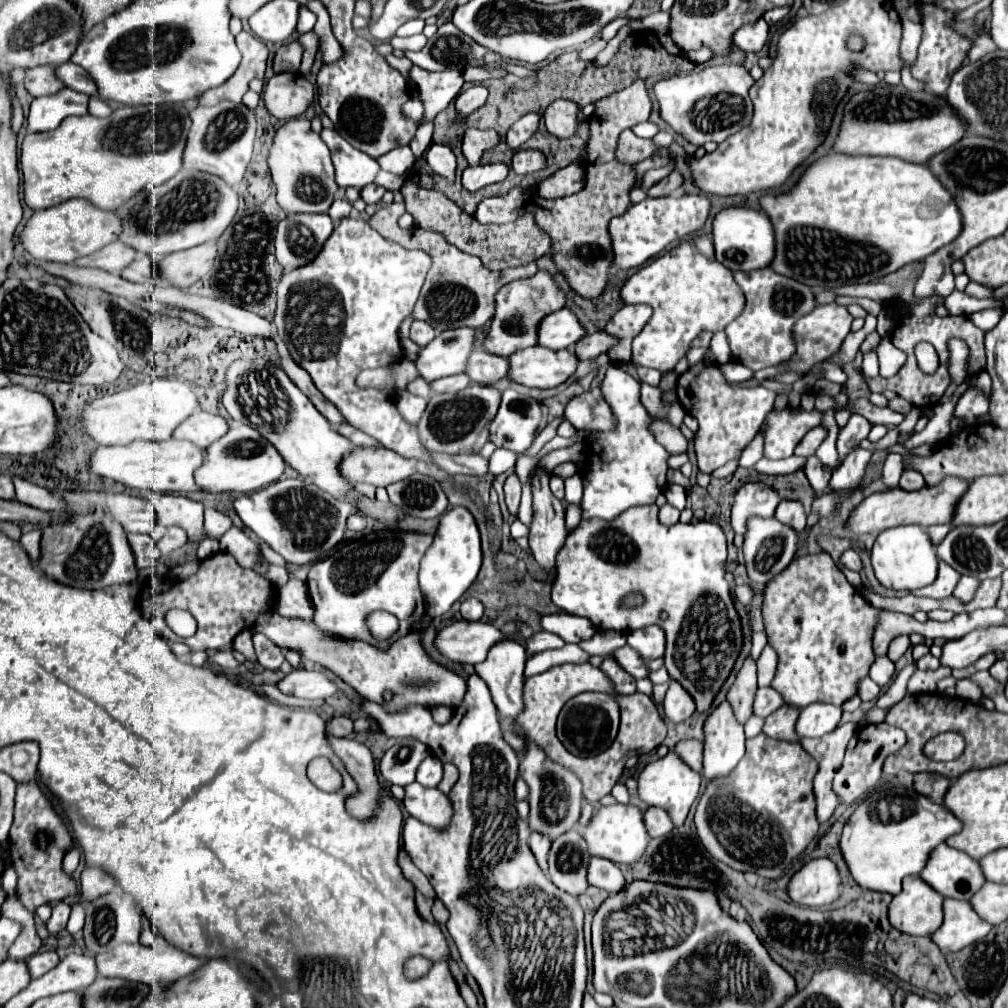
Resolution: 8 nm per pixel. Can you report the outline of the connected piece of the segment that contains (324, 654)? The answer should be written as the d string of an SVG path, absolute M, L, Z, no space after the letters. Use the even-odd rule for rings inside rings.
M268 612L258 616L254 630L266 634L274 644L280 648L292 648L302 654L302 658L308 658L312 662L320 662L324 668L332 670L338 678L342 678L346 684L350 684L360 696L378 702L388 712L400 712L402 708L408 708L412 704L434 708L434 706L458 706L462 704L462 696L466 694L466 680L458 674L450 672L448 668L432 662L426 652L422 650L420 638L416 632L410 632L396 642L390 644L388 650L380 650L368 642L360 640L338 640L334 636L328 636L312 622L306 620L294 620L294 618L282 618L278 612ZM392 690L394 700L384 702L382 692Z

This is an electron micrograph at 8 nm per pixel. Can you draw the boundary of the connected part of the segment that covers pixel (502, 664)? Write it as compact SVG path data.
M502 640L490 648L486 660L476 664L476 674L488 684L500 716L516 718L522 712L526 650L514 640Z

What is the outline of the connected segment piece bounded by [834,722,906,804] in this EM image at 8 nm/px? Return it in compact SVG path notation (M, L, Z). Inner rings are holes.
M886 722L868 724L868 726L858 728L854 732L850 744L848 744L848 750L846 750L846 756L844 756L844 764L842 764L842 768L838 770L838 774L834 778L834 792L838 794L840 802L846 802L846 804L858 802L870 790L874 790L874 786L880 780L882 764L884 764L886 756L890 756L892 752L900 750L904 744L906 744L906 734L900 728L894 728L894 726L886 724Z

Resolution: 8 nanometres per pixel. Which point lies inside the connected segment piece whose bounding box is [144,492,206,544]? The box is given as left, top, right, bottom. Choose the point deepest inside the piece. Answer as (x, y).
(172, 509)

